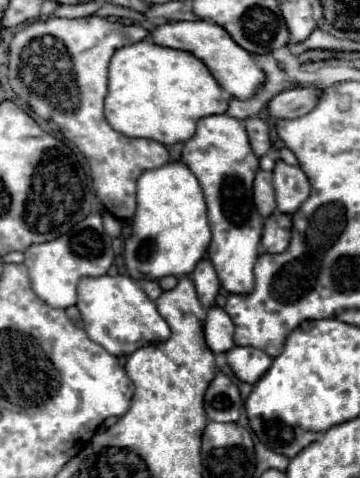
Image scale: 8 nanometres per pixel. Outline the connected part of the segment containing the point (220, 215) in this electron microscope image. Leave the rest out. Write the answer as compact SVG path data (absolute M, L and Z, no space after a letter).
M228 114L200 118L196 134L184 144L182 162L196 174L206 196L208 222L212 230L208 258L216 268L222 288L230 294L248 294L254 288L252 270L258 258L264 218L258 214L252 200L252 182L258 170L258 156L248 144L242 120Z

